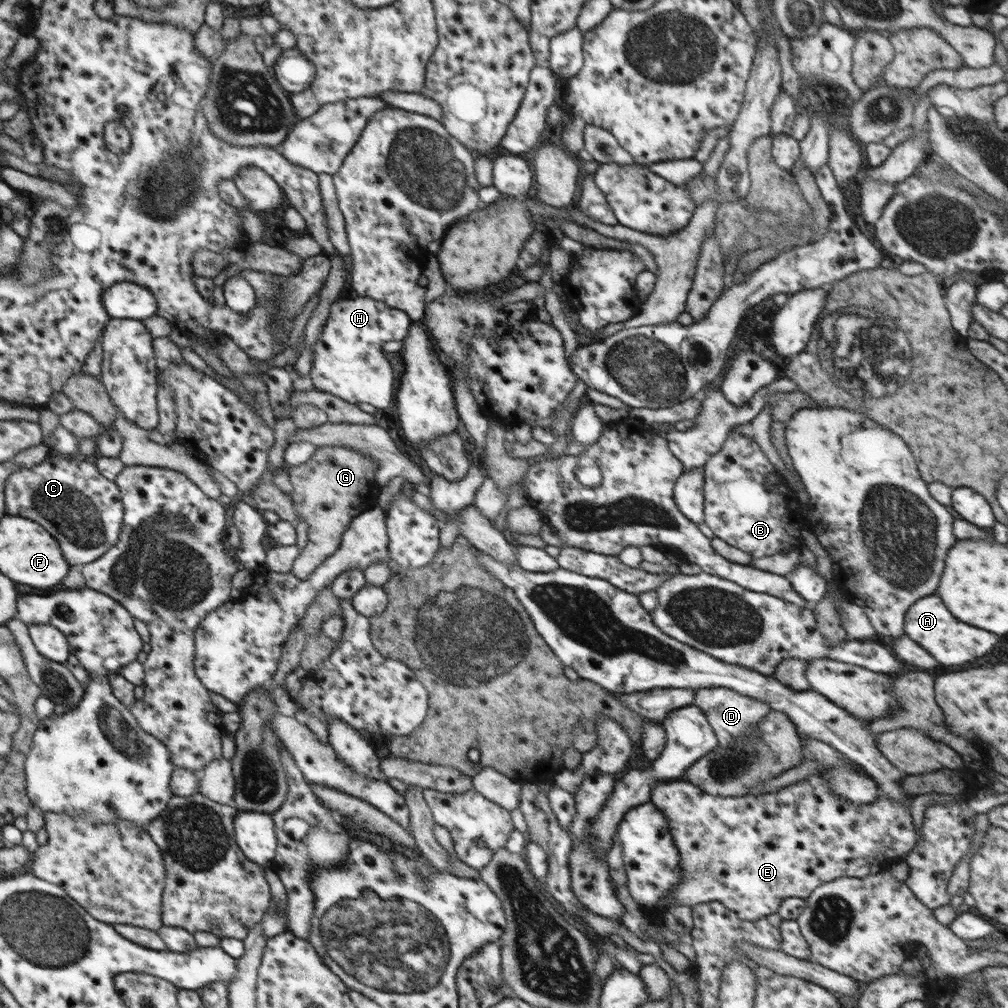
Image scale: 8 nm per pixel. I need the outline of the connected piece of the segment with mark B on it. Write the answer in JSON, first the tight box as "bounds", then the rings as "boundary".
{"bounds":[703,430,802,558],"boundary":[[[732,430],[722,448],[703,466],[704,523],[716,538],[752,556],[763,558],[786,553],[802,544],[789,502],[793,489],[751,438]]]}

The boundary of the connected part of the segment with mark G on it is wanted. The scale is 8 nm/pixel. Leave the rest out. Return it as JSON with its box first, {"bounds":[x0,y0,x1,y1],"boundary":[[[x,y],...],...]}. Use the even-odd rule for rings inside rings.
{"bounds":[286,444,380,580],"boundary":[[[339,444],[317,447],[313,455],[298,466],[286,467],[296,514],[308,524],[308,542],[294,560],[292,573],[300,580],[306,580],[319,568],[324,560],[340,550],[344,532],[352,520],[376,506],[380,486],[374,478],[377,464],[371,456],[364,456],[353,448],[341,447]]]}

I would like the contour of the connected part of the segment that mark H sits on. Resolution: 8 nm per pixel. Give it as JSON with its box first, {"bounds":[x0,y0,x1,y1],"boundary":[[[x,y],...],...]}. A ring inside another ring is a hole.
{"bounds":[309,295,413,409],"boundary":[[[344,295],[334,301],[329,308],[328,320],[322,327],[322,332],[312,346],[312,368],[309,376],[317,390],[329,392],[352,404],[365,402],[378,408],[387,409],[394,394],[394,372],[390,362],[384,357],[383,342],[402,341],[408,336],[413,320],[401,310],[383,306],[374,298]]]}

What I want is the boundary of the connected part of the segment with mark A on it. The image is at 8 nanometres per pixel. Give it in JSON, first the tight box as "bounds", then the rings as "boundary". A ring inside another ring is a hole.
{"bounds":[904,596,998,666],"boundary":[[[925,596],[907,610],[904,619],[904,635],[910,636],[914,642],[918,642],[922,648],[926,648],[939,664],[944,666],[960,666],[966,662],[972,662],[974,658],[986,656],[990,650],[996,648],[998,636],[992,632],[984,632],[982,628],[972,628],[960,620],[956,620],[944,606],[938,596]]]}

